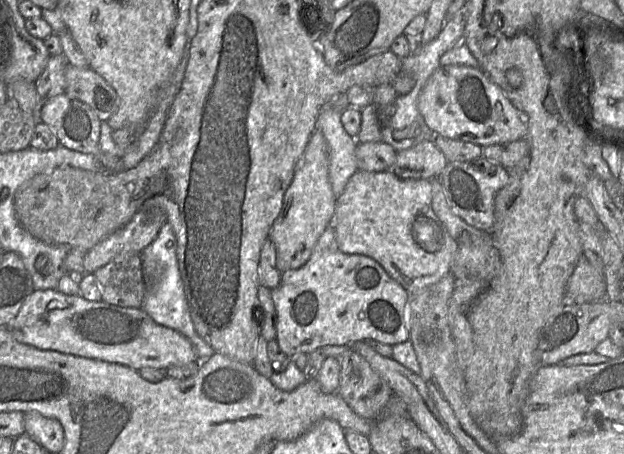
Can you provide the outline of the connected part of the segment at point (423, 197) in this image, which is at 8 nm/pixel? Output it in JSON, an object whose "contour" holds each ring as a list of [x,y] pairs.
{"contour":[[[357,170],[349,179],[343,193],[336,199],[332,227],[341,252],[374,259],[408,293],[437,282],[451,271],[457,243],[433,211],[431,180],[402,179],[392,170],[381,172]]]}

